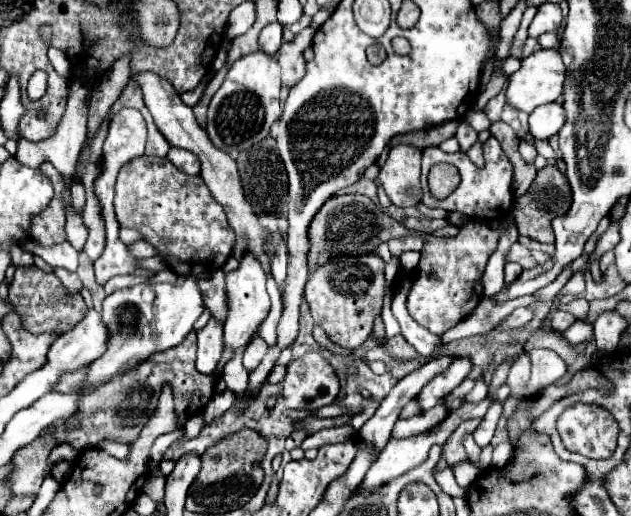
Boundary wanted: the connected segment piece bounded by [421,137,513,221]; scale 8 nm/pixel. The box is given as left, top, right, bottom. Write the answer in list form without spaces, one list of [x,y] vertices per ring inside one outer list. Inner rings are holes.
[[[489,137],[485,143],[483,143],[483,153],[485,153],[485,165],[479,169],[465,153],[445,153],[441,151],[439,147],[427,147],[423,151],[423,171],[421,171],[421,187],[423,187],[423,203],[429,205],[429,207],[441,207],[449,213],[453,211],[459,211],[467,217],[473,217],[473,219],[505,219],[509,209],[513,207],[513,193],[511,193],[511,181],[513,181],[513,165],[511,161],[507,159],[507,155],[503,153],[499,141],[495,137]],[[435,163],[453,163],[459,173],[461,173],[461,183],[459,187],[445,199],[435,199],[431,193],[429,193],[429,187],[427,187],[427,173],[429,169],[435,165]]]

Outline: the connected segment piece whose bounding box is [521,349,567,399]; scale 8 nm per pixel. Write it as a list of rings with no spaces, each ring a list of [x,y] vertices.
[[[531,349],[529,351],[531,359],[531,379],[527,383],[527,387],[521,391],[521,397],[533,397],[539,389],[555,383],[557,379],[561,379],[567,373],[567,365],[565,361],[549,349]]]

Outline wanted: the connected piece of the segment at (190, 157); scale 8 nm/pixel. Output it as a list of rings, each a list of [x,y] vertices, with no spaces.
[[[171,147],[167,157],[169,157],[169,161],[171,161],[177,169],[181,169],[183,173],[187,173],[187,175],[199,175],[201,163],[199,163],[197,155],[193,155],[191,151],[179,149],[179,147]]]

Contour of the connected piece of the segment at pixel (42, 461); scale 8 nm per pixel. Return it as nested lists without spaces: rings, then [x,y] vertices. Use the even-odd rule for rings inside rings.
[[[49,435],[37,437],[29,447],[23,447],[13,455],[11,461],[15,465],[15,471],[5,483],[13,491],[13,495],[39,493],[43,483],[43,471],[47,467],[47,457],[51,453],[51,447],[47,447],[47,441],[49,441]]]

